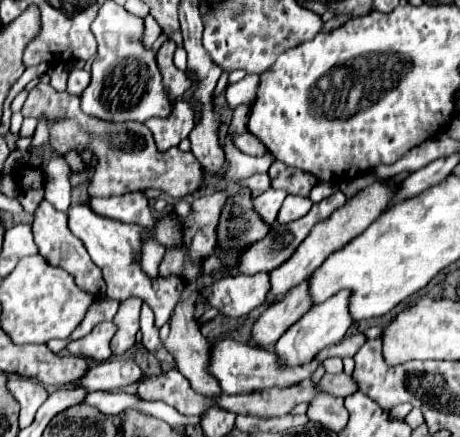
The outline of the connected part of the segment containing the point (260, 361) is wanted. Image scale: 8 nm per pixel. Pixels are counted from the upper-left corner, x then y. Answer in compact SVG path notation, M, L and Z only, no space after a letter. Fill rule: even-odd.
M215 339L209 341L209 375L215 377L219 381L219 387L223 393L241 393L241 391L253 391L253 389L265 389L265 387L289 387L293 383L301 383L305 379L311 377L311 373L317 369L317 361L305 363L305 365L297 365L297 367L289 367L285 363L281 363L281 359L273 353L257 347L257 345L245 345L233 339ZM253 349L253 353L249 353ZM253 357L253 365L251 359Z

